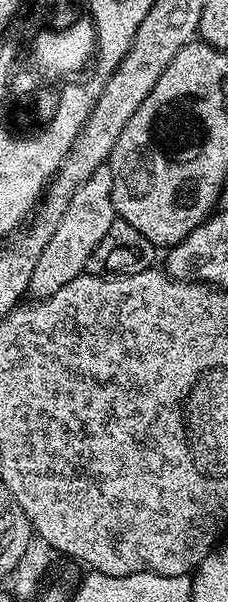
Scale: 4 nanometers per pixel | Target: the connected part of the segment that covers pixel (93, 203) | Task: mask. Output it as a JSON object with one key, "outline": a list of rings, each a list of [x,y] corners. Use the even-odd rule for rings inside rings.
{"outline":[[[103,165],[76,189],[72,201],[68,201],[68,209],[64,217],[56,225],[56,233],[52,233],[52,241],[48,241],[44,253],[40,253],[40,261],[36,261],[36,269],[32,272],[29,294],[34,299],[47,299],[58,292],[63,285],[68,285],[86,270],[88,257],[92,257],[92,249],[100,245],[104,233],[108,233],[115,218],[112,205],[112,173],[109,166]]]}

